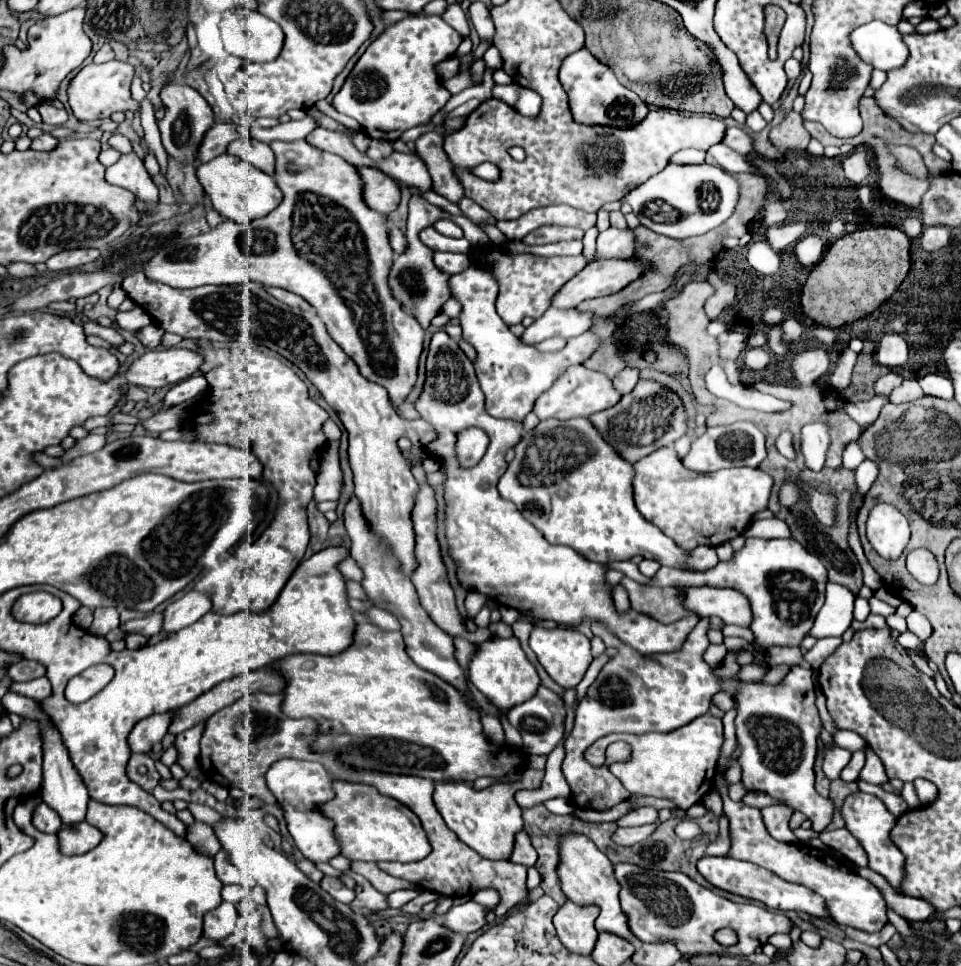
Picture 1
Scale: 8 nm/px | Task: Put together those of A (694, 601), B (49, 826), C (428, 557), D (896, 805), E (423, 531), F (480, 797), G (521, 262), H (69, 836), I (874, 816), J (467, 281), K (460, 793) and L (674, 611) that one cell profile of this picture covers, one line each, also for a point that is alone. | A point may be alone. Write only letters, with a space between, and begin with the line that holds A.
A
B
C E
D
F K
G
H
I
J
L

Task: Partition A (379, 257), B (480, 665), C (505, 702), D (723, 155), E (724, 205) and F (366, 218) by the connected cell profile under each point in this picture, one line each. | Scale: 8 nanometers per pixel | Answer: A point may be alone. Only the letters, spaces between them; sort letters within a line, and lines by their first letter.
A F
B C
D
E

